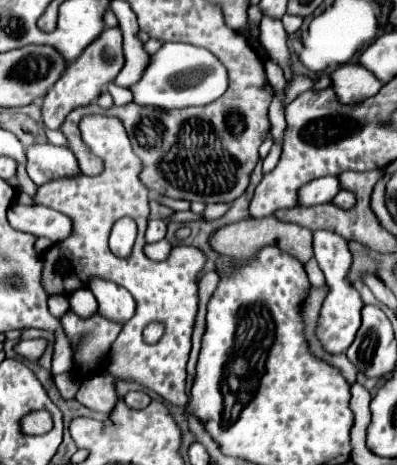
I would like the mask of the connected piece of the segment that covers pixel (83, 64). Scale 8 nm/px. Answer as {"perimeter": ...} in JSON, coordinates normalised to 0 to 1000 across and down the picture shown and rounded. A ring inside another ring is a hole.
{"perimeter":[[[300,58],[264,62],[244,88],[234,88],[189,131],[174,135],[154,170],[123,191],[123,200],[108,213],[108,265],[118,277],[149,277],[169,252],[194,230],[214,230],[234,222],[264,191],[270,178],[280,178],[300,148],[310,148],[310,75]]]}

